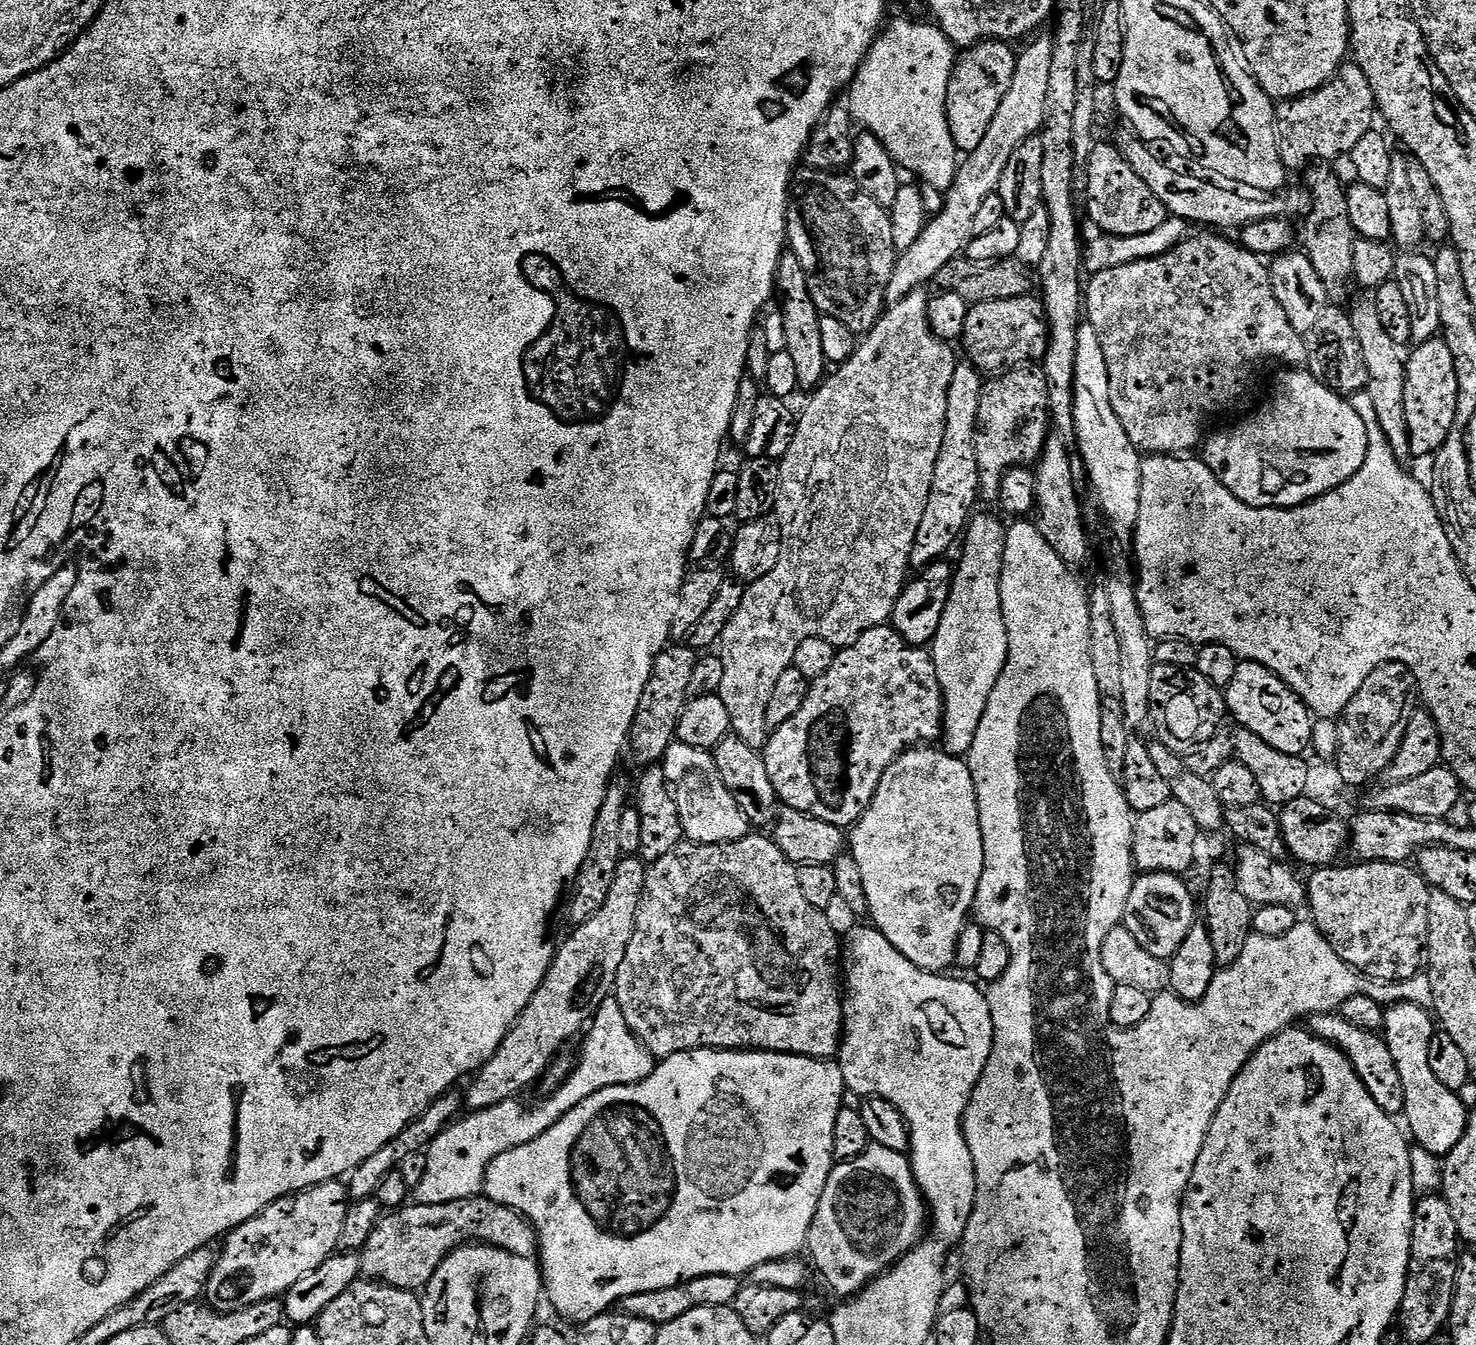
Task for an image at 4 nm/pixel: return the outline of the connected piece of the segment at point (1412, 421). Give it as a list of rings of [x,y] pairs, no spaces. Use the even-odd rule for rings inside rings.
[[[1443,338],[1428,340],[1415,345],[1407,353],[1406,370],[1406,426],[1408,427],[1411,455],[1431,457],[1450,434],[1456,421],[1458,406],[1458,374],[1454,370],[1454,358]]]

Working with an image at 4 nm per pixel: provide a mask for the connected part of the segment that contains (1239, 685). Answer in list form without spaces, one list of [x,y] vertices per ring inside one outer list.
[[[1251,662],[1235,665],[1232,680],[1226,685],[1226,708],[1239,727],[1250,730],[1262,742],[1287,756],[1305,755],[1314,739],[1314,717],[1303,700],[1282,683],[1266,666]]]

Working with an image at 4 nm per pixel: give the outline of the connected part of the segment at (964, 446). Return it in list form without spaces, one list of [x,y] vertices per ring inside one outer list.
[[[966,362],[957,363],[946,402],[946,430],[942,438],[942,450],[934,466],[934,482],[930,490],[930,498],[926,502],[926,514],[922,514],[922,526],[918,526],[918,534],[914,538],[912,547],[911,567],[913,569],[923,570],[935,560],[945,559],[949,555],[947,552],[952,547],[953,549],[957,547],[973,515],[972,507],[976,504],[976,496],[981,495],[978,462],[974,454],[974,438],[980,418],[978,402],[981,387],[981,373]]]

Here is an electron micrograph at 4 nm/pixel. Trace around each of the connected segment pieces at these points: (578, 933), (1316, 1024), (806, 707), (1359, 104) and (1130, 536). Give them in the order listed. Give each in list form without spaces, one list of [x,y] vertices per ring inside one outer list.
[[[639,858],[621,859],[602,910],[598,910],[598,914],[591,916],[585,924],[575,925],[568,941],[555,949],[552,965],[542,986],[534,998],[530,998],[526,1010],[508,1032],[494,1058],[490,1058],[490,1062],[475,1073],[468,1096],[466,1092],[466,1104],[472,1112],[481,1112],[507,1100],[517,1099],[523,1088],[530,1087],[539,1076],[541,1079],[548,1063],[558,1054],[558,1048],[576,1035],[579,1037],[602,1002],[613,995],[622,958],[626,958],[626,946],[630,946],[630,938],[634,938],[634,922],[638,918],[645,882],[645,861]]]
[[[1325,1014],[1313,1016],[1310,1020],[1310,1028],[1320,1039],[1328,1041],[1329,1044],[1336,1045],[1341,1052],[1347,1056],[1352,1063],[1358,1078],[1364,1086],[1370,1098],[1385,1114],[1396,1118],[1404,1111],[1404,1091],[1402,1090],[1402,1078],[1398,1075],[1398,1068],[1394,1066],[1394,1056],[1390,1054],[1388,1043],[1383,1035],[1367,1032],[1364,1028],[1359,1028],[1356,1024],[1351,1024],[1348,1020],[1343,1020],[1340,1014]]]
[[[891,626],[866,630],[866,634],[862,634],[862,638],[855,640],[849,648],[839,649],[834,662],[830,662],[830,670],[826,670],[826,674],[822,674],[818,679],[811,681],[809,688],[812,689],[805,694],[804,701],[800,704],[800,709],[789,720],[782,721],[777,726],[776,733],[774,728],[774,731],[769,735],[767,743],[762,748],[762,763],[766,768],[830,768],[830,770],[812,770],[814,772],[814,782],[818,782],[818,788],[824,788],[824,796],[826,796],[826,788],[834,786],[840,768],[844,768],[842,782],[840,782],[840,788],[836,792],[836,804],[838,804],[840,812],[842,812],[842,804],[844,804],[844,796],[846,794],[875,794],[878,790],[878,782],[882,782],[882,774],[886,774],[886,770],[903,752],[908,751],[909,748],[924,746],[929,742],[936,742],[941,739],[944,693],[940,690],[940,675],[936,673],[936,667],[932,661],[932,653],[923,647],[905,643]]]
[[[1354,62],[1341,64],[1336,75],[1328,83],[1322,85],[1318,90],[1300,96],[1296,100],[1283,101],[1276,108],[1276,145],[1278,154],[1285,169],[1300,168],[1307,169],[1317,162],[1332,162],[1339,156],[1347,157],[1358,146],[1358,142],[1367,132],[1373,131],[1372,119],[1377,119],[1378,109],[1374,90],[1370,90],[1370,82],[1366,82],[1366,74]]]
[[[1081,323],[1075,342],[1073,358],[1074,386],[1074,426],[1076,427],[1075,447],[1080,447],[1079,459],[1083,460],[1087,483],[1092,483],[1092,492],[1096,495],[1096,504],[1112,531],[1117,545],[1131,545],[1136,535],[1136,526],[1140,523],[1141,453],[1130,442],[1114,406],[1110,406],[1110,374],[1106,374],[1106,358],[1102,354],[1102,344],[1094,326]]]

